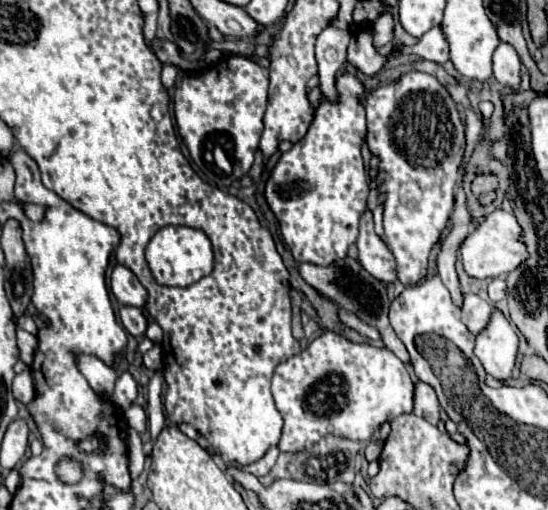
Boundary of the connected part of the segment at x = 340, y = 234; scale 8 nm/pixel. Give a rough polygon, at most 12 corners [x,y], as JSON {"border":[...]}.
{"border":[[336,77],[266,203],[298,263],[358,239],[368,183],[360,77]]}

